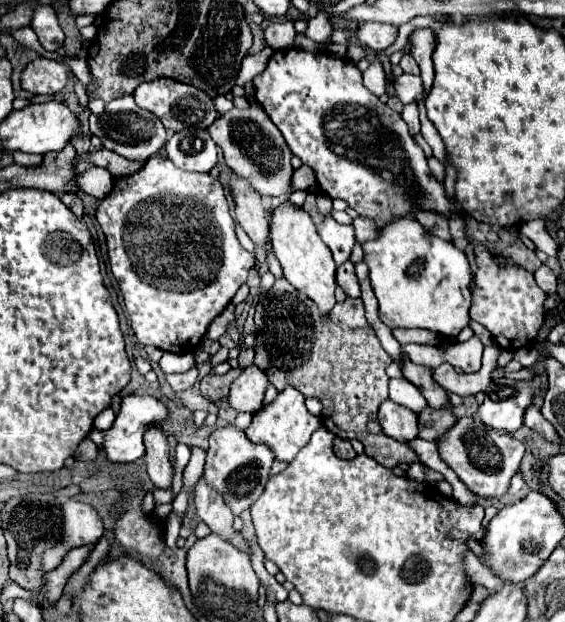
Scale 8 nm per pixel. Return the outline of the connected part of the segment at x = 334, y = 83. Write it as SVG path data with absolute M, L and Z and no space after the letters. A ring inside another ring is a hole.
M299 48L277 50L269 58L267 68L253 80L253 86L255 100L263 106L267 116L281 130L291 152L297 154L303 164L313 168L319 190L325 192L329 198L341 198L361 216L375 218L383 224L413 214L415 210L431 210L447 218L453 212L463 214L447 196L445 186L437 182L431 174L427 158L421 146L409 134L409 128L403 118L363 86L359 68L349 60L327 56L321 52L313 54Z

